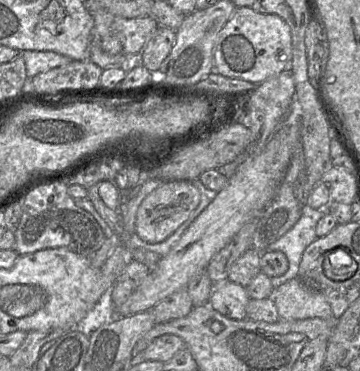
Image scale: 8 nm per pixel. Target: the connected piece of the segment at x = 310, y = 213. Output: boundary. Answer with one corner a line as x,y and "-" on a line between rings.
307,204
303,208
298,222
269,246
267,251
281,251
289,262
288,270
284,275
271,278
273,287
278,287
288,280
298,277
303,252
318,238
315,231
316,225
325,216
325,212
327,210
318,210

